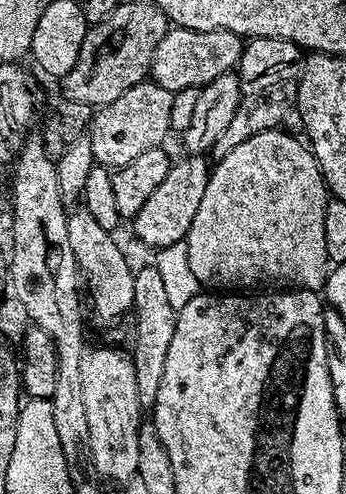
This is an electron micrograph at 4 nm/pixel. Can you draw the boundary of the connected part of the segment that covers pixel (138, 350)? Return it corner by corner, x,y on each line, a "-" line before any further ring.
154,264
137,267
134,270
134,308
136,316
136,344
132,357
136,368
136,396
144,408
153,407
156,392
160,392
160,380
164,376
164,360
168,360
168,348
172,345
172,332
176,332
178,311
168,300
163,279

